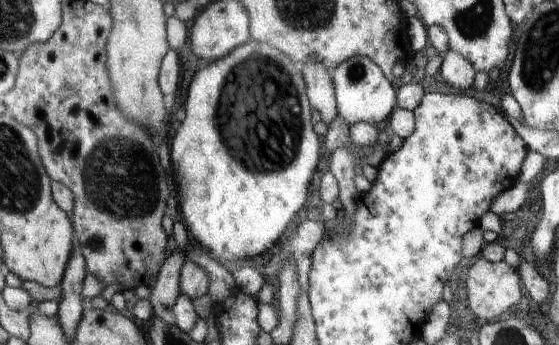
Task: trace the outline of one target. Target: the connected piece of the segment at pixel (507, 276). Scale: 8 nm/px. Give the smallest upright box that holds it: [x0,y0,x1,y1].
[467,258,525,321]

